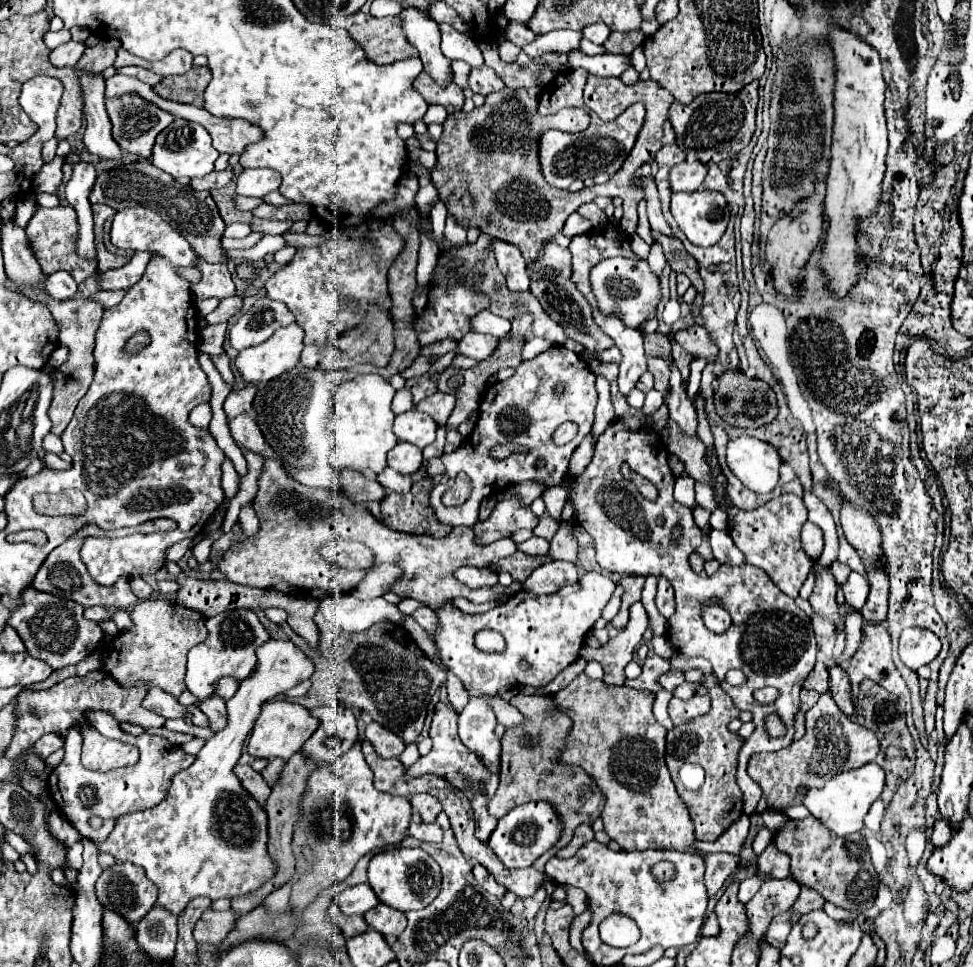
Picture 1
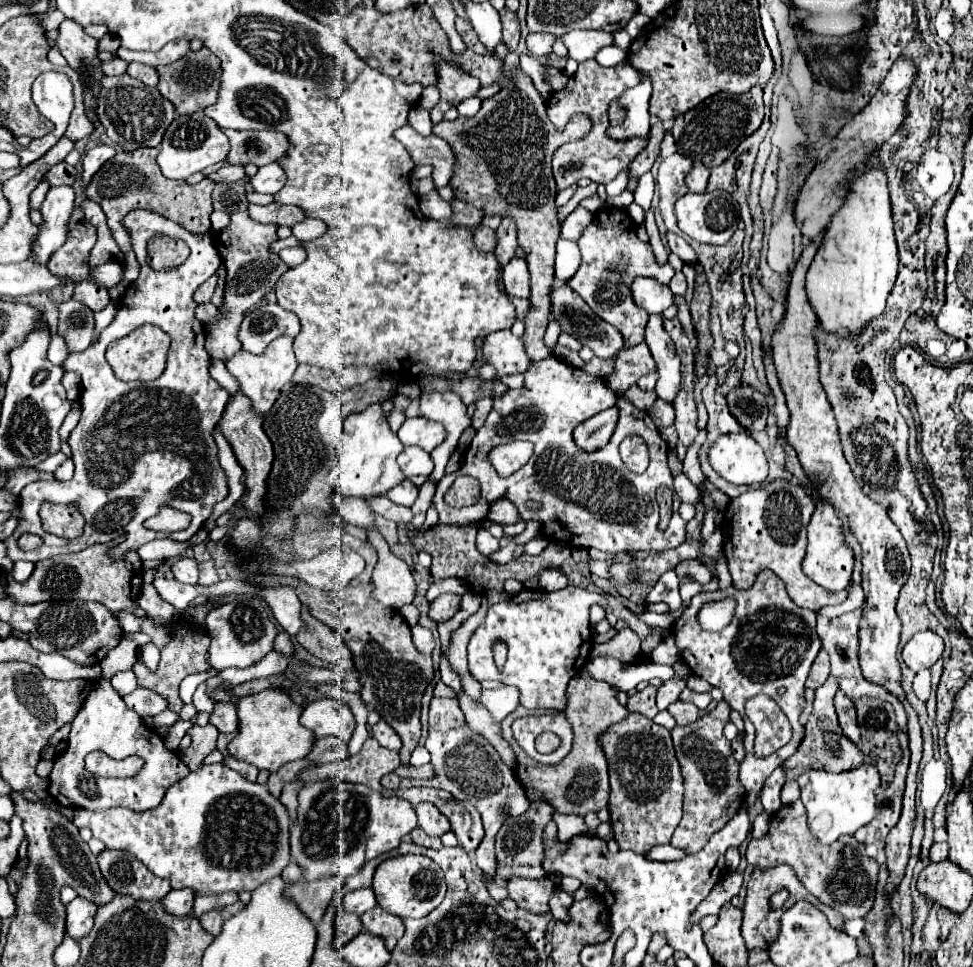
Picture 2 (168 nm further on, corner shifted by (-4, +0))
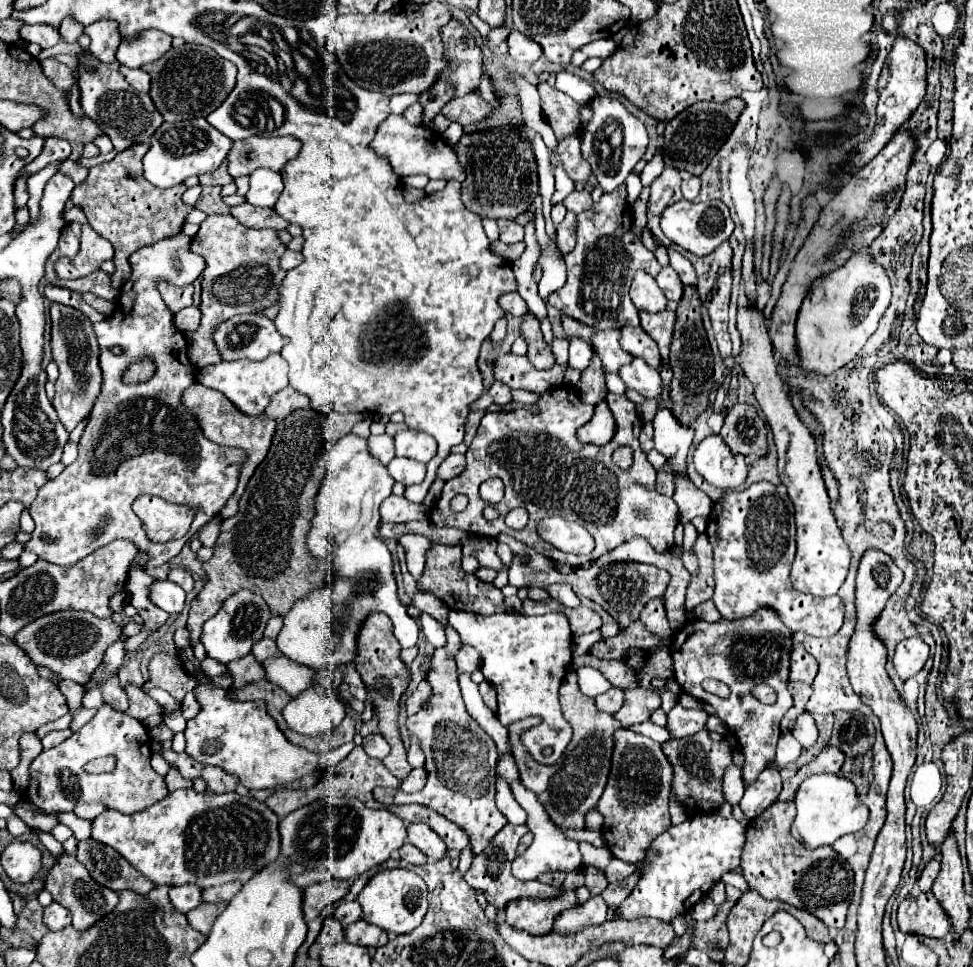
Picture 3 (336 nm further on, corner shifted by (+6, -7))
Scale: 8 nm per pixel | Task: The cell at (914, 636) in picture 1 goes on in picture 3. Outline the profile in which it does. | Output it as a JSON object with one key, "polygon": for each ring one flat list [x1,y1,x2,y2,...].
{"polygon":[[906,638,896,646,894,652,894,666,902,680,916,676,928,660,928,644,922,638]]}

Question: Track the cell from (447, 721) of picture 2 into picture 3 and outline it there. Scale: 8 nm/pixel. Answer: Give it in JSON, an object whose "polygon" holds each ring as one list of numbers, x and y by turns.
{"polygon":[[448,626,446,628,448,644,444,648,438,648,432,656,432,670,428,674,428,682,432,686,430,698,424,702,422,710,406,720,406,726,410,732,414,732,420,738,422,750,426,754,426,774,428,782,426,788,418,794,406,794,406,792,390,792,390,798,386,798,386,790,378,788,374,790,374,798,388,804,426,804,428,808,448,816,448,820,454,820,468,836,474,852,482,852,488,842,498,834,498,830,504,828,506,818,496,808,494,796,496,796,496,744,494,740,480,728,480,724,466,712,458,676,456,676,456,640,458,634]]}

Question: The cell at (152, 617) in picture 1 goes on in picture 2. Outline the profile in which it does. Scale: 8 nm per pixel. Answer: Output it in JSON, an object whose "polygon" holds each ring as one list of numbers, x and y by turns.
{"polygon":[[182,619,178,621,172,621,168,625,164,625,164,631,168,635,168,643,164,645,162,649,162,657,160,657,160,665,156,671,150,671,140,659,134,663,132,671,136,673,138,677,138,687,144,687,144,689,150,689,154,693,160,693,164,697,168,697,168,703,170,703,170,709,180,713,180,709,184,707,184,701,178,697,178,685,180,681,190,675,190,673,198,673,198,671,208,671,208,645,210,645,210,635,206,629,202,627,194,627,192,623,186,623]]}

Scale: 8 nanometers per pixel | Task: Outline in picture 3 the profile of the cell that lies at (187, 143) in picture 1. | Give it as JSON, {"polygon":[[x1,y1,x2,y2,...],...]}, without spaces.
{"polygon":[[194,118,172,124,164,122,152,136,150,150,142,158,144,176,158,188,170,188,174,184,184,182,188,176,200,176,218,170,232,144,234,142,228,136,220,134,220,130,216,130,212,124,208,124,206,118]]}

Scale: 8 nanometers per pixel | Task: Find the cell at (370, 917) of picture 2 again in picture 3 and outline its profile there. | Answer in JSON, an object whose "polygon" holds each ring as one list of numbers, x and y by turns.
{"polygon":[[358,920,354,924,350,924,346,930,346,940,350,944,360,944,360,946,384,946,388,942,388,936,384,930,380,930,378,926,372,926,364,920]]}

